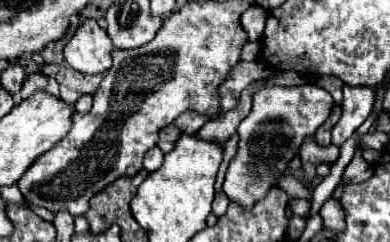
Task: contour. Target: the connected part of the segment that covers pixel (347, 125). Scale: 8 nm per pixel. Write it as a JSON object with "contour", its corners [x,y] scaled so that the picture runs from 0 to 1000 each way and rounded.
{"contour":[[[882,355],[882,413],[877,413],[877,479],[851,529],[856,587],[877,595],[892,579],[918,521],[949,479],[949,455],[959,438],[959,372],[954,364],[897,364]]]}

